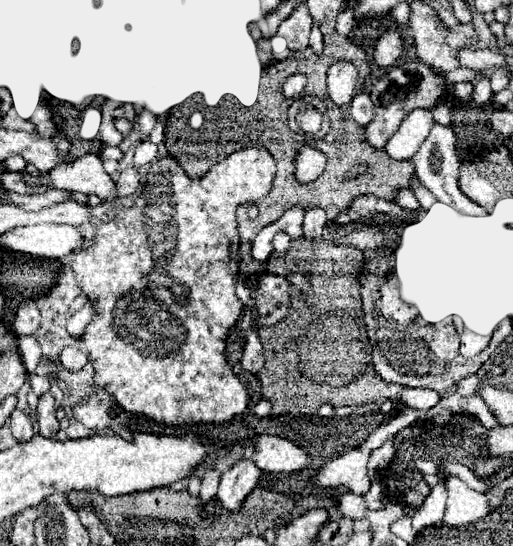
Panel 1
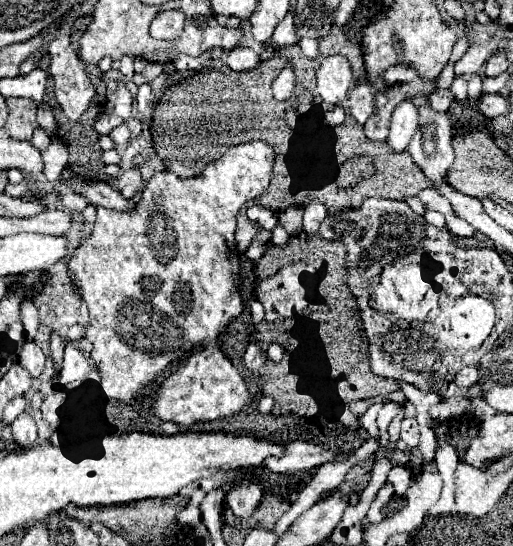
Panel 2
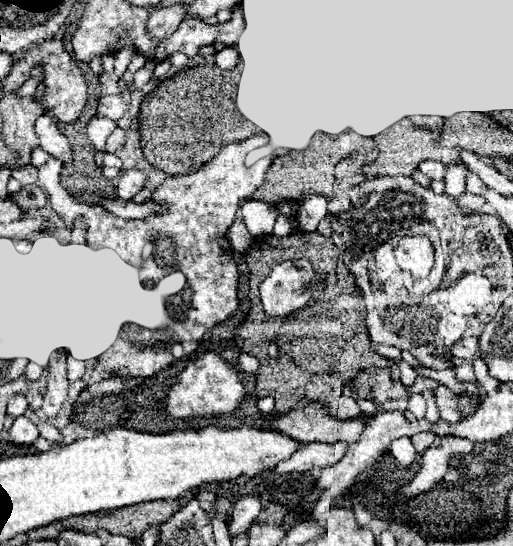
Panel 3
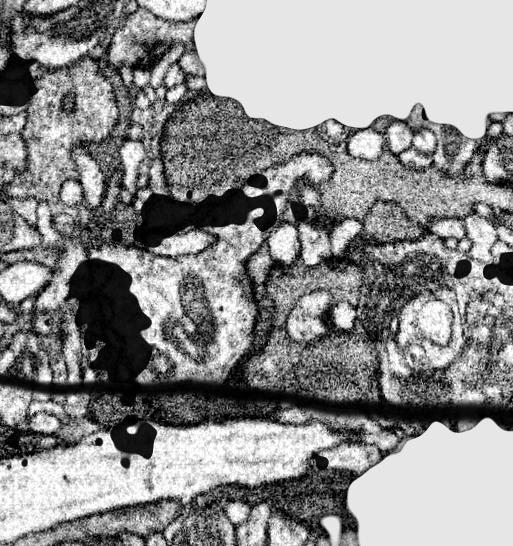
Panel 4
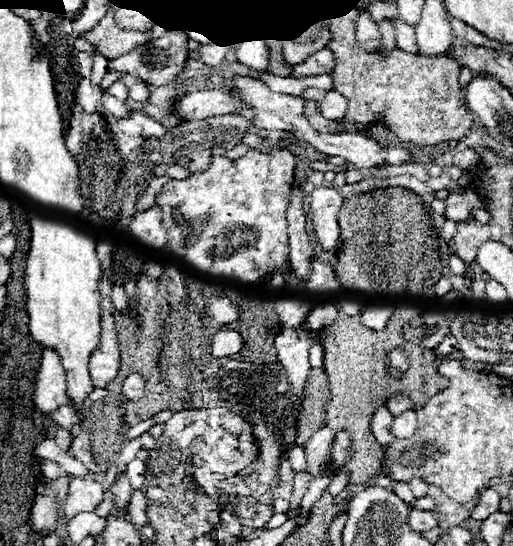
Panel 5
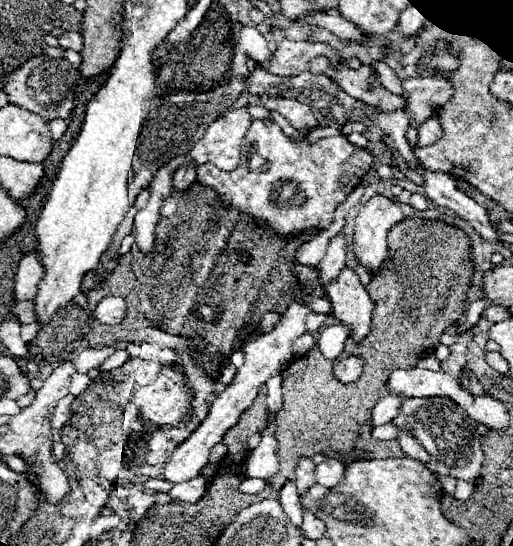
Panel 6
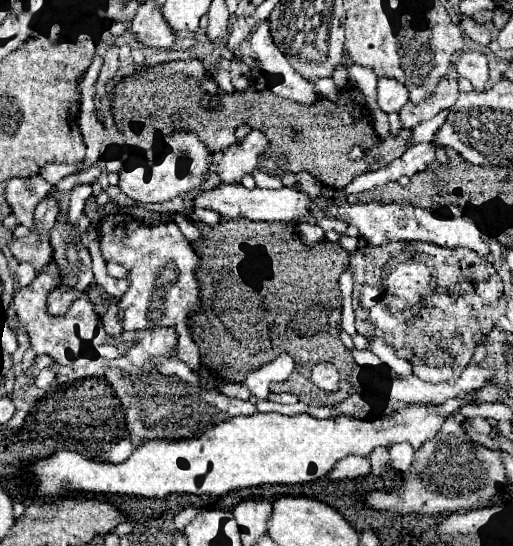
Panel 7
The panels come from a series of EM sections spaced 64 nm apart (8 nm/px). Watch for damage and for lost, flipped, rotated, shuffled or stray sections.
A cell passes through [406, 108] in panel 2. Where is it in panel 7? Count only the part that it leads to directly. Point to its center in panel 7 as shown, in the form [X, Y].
[392, 96]

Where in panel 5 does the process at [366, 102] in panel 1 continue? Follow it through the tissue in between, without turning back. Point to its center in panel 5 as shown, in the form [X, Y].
[399, 403]

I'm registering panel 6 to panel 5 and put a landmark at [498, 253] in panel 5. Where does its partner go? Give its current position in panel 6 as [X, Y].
[512, 336]

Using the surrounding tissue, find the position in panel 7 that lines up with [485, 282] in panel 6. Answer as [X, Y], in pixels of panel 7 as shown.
[153, 54]

